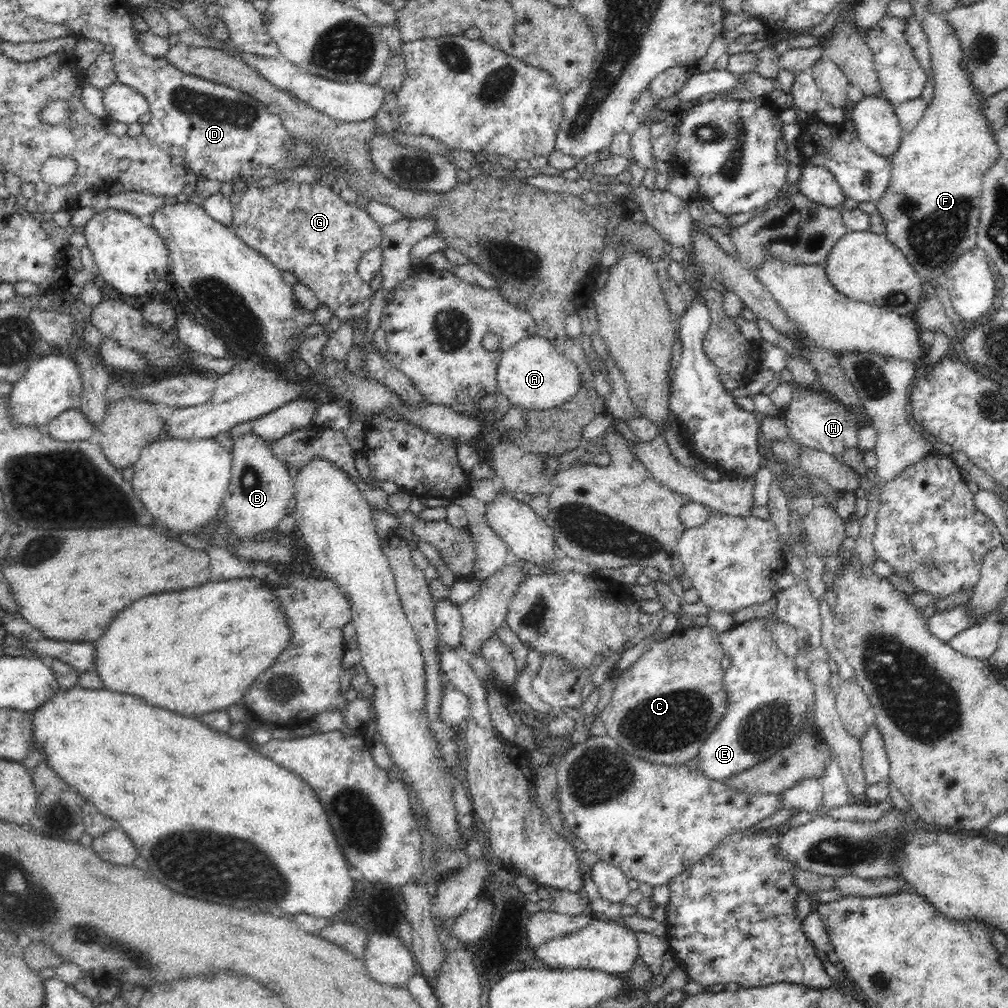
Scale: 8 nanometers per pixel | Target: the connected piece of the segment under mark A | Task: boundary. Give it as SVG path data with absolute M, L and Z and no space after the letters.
M534 335L520 340L502 354L496 368L497 394L506 397L511 407L528 413L544 412L574 398L582 386L581 375L576 364L566 359L561 349L554 347L546 338Z

